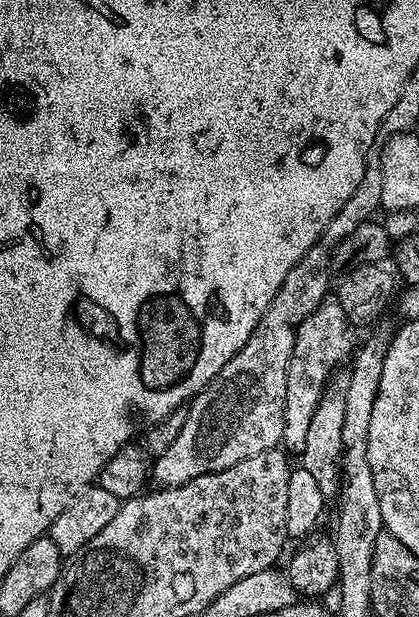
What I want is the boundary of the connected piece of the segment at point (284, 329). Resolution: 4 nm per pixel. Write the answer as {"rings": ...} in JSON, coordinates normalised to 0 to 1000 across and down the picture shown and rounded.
{"rings":[[[905,245],[878,250],[878,272],[864,295],[845,314],[788,353],[778,373],[711,418],[702,438],[683,444],[663,476],[654,476],[649,494],[625,509],[601,545],[530,593],[530,600],[446,656],[449,676],[427,700],[422,713],[406,721],[396,736],[370,741],[360,776],[384,791],[434,788],[482,768],[527,765],[578,742],[625,736],[661,724],[673,715],[678,689],[678,647],[683,645],[683,600],[692,574],[702,567],[706,530],[740,511],[768,488],[785,485],[783,459],[797,454],[783,433],[792,423],[792,407],[857,363],[881,361],[907,337],[912,321],[912,256]]]}

